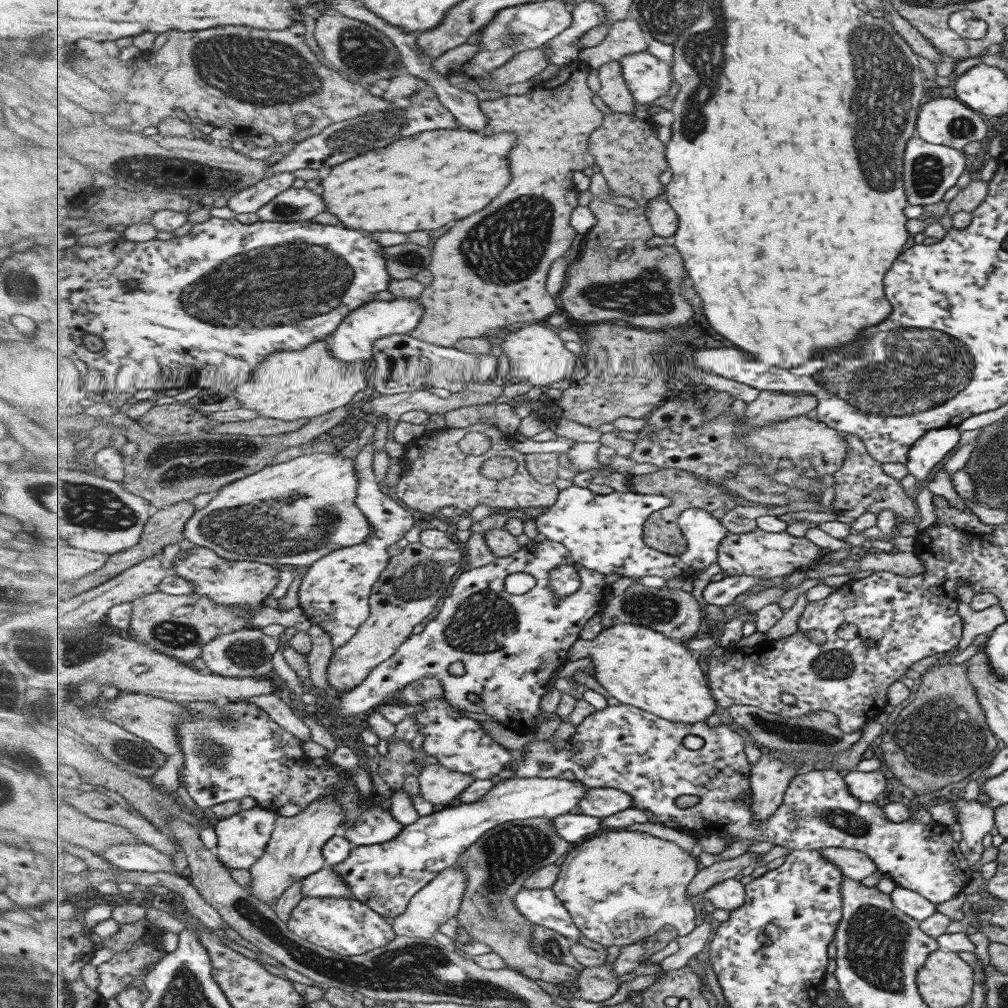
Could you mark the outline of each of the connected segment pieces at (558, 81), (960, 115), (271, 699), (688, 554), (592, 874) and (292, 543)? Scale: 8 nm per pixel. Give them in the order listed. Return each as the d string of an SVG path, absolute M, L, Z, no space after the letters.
M577 58L575 61L571 61L569 64L561 65L556 77L553 77L549 81L543 82L543 84L535 85L535 87L528 93L522 95L503 95L502 97L494 100L481 101L480 107L483 112L489 117L489 124L485 128L487 135L502 133L509 131L517 133L518 140L516 140L516 146L510 152L510 167L512 172L512 181L510 185L503 190L503 194L491 202L491 206L487 206L485 210L481 210L479 214L473 214L471 218L463 218L459 220L449 232L441 235L435 244L432 251L432 263L430 264L430 272L432 273L433 280L430 285L426 287L419 300L424 308L424 315L422 322L419 323L419 327L414 333L409 334L412 338L421 340L425 343L430 343L437 346L445 346L453 348L459 340L463 338L486 338L486 337L498 337L506 331L520 327L524 324L531 324L533 322L544 322L549 316L559 312L557 302L553 300L553 296L548 290L545 290L545 284L547 284L547 276L549 276L549 270L558 258L565 255L565 252L569 252L575 236L577 236L578 230L572 225L573 211L579 206L579 190L573 182L573 172L577 170L583 172L585 168L591 168L593 164L596 164L594 154L589 151L590 136L605 122L605 115L601 112L599 106L595 106L593 102L593 95L595 92L591 91L591 88L587 86L587 80L589 80L590 67L583 61Z
M927 97L916 114L914 136L923 142L939 143L961 151L965 144L973 142L973 140L980 141L985 134L987 134L987 128L983 119L978 116L977 112L959 102L957 98Z
M261 694L261 696L245 698L245 700L234 700L235 703L239 701L263 708L269 714L269 718L275 720L287 732L291 732L298 740L304 742L312 739L311 730L304 724L301 717L290 708L284 697L276 694Z
M577 485L560 490L557 502L536 512L533 517L538 532L543 533L549 540L563 543L572 554L570 564L558 566L551 575L551 584L558 592L559 599L575 594L575 591L581 590L584 585L584 582L577 580L575 566L598 570L604 575L619 574L621 577L660 576L671 580L682 576L691 581L695 580L698 573L717 562L717 548L730 533L711 511L676 505L667 496L640 494L630 490L601 495Z
M602 832L577 846L563 864L563 874L553 886L555 894L563 902L567 902L567 910L571 910L575 924L589 941L599 943L607 948L617 946L623 948L630 944L645 941L646 938L662 931L670 930L687 936L699 925L699 907L693 906L689 899L691 882L701 870L701 865L694 855L685 852L681 846L669 840L661 840L647 832Z
M336 450L335 453L313 453L310 455L299 456L293 460L269 466L261 472L257 472L252 476L238 479L236 482L229 484L221 489L218 493L212 496L208 505L199 509L188 521L184 530L184 537L195 545L209 547L216 551L223 558L231 559L232 561L242 561L247 559L249 562L262 562L265 564L295 564L295 566L314 565L320 558L330 555L334 550L339 550L348 546L355 546L365 541L368 541L374 531L370 525L370 519L363 514L362 510L355 507L355 496L357 496L357 472L355 471L354 460L348 460Z

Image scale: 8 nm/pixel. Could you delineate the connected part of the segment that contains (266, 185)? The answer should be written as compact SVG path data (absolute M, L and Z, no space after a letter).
M282 172L262 179L258 183L236 192L228 199L227 206L237 214L257 213L276 196L289 190L295 182L293 172Z

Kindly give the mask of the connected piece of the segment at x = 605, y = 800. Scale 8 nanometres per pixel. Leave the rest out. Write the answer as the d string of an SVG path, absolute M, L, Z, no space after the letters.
M617 788L591 789L578 804L578 811L587 816L607 818L633 806L630 794Z

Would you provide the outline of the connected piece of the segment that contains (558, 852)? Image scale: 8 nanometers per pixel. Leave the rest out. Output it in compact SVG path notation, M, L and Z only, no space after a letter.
M542 817L496 826L457 858L455 866L465 869L469 882L456 918L475 942L488 945L506 960L509 968L564 988L577 982L581 970L551 962L534 952L534 924L521 914L516 903L516 894L524 889L529 877L569 852L569 842L559 836L553 820Z

